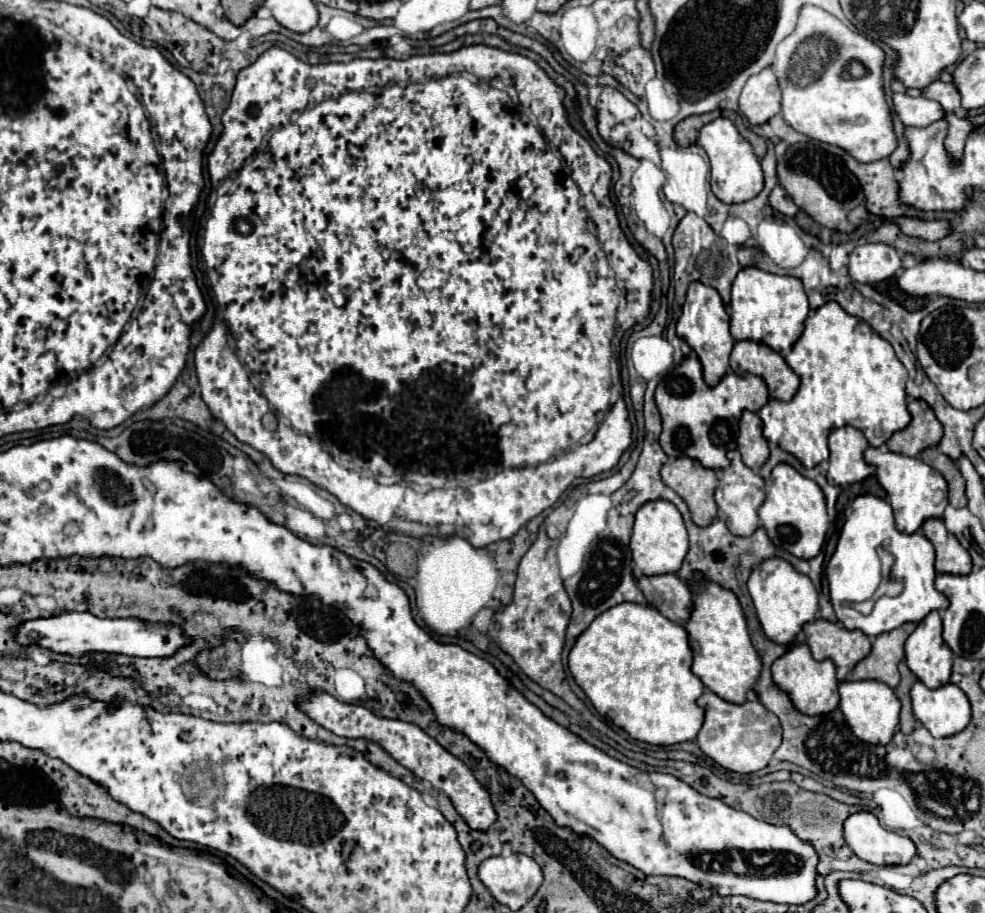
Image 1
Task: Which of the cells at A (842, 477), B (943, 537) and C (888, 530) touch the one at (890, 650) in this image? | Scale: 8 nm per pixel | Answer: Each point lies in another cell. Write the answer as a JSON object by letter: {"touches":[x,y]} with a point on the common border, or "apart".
{"A":"apart","B":"apart","C":{"touches":[894,629]}}

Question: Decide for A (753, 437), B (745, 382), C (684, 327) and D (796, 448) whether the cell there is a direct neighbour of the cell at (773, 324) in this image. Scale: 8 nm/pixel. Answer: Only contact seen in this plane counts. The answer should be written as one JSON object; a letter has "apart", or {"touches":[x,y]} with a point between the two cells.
{"A":"apart","B":"apart","C":{"touches":[729,324]},"D":{"touches":[798,337]}}

